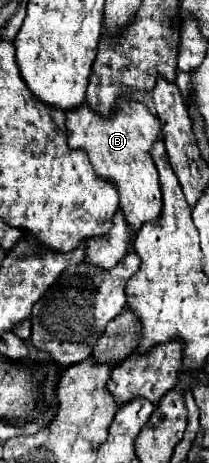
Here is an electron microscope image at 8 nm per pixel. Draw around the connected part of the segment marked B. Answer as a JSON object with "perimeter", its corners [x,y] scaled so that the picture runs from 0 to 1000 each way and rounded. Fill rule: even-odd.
{"perimeter":[[[593,220],[517,259],[440,242],[411,225],[316,246],[316,289],[335,320],[411,324],[459,376],[498,389],[536,389],[574,419],[574,458],[612,479],[632,505],[670,497],[699,479],[746,479],[775,458],[775,415],[756,367],[718,337],[737,307],[775,298],[766,259],[727,251],[670,220]]]}

